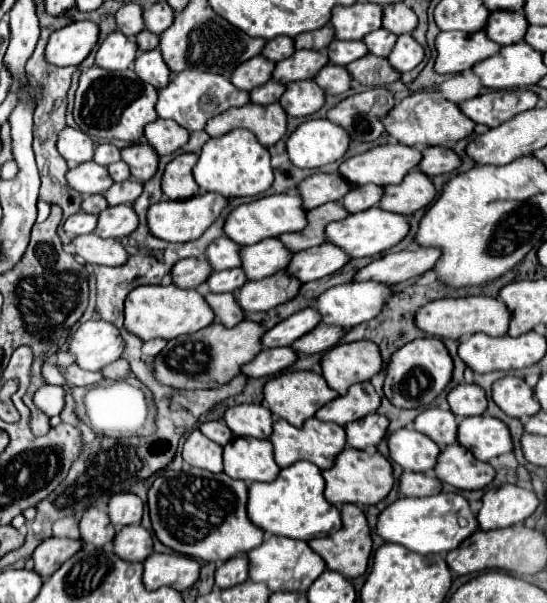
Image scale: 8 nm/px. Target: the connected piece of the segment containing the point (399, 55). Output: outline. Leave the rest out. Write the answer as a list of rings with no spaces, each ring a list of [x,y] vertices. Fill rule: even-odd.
[[[401,35],[391,51],[391,55],[387,57],[391,61],[391,65],[395,69],[399,69],[401,73],[415,69],[425,57],[425,49],[411,37],[411,35]]]

